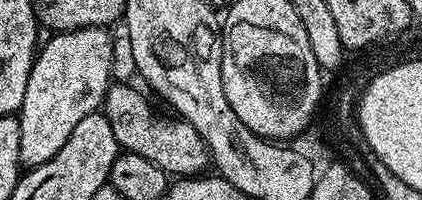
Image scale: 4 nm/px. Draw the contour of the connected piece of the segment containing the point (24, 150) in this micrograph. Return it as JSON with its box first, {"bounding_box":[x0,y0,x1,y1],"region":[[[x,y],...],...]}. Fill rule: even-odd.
{"bounding_box":[17,26,115,167],"region":[[[102,26],[64,30],[52,33],[51,39],[38,47],[29,84],[25,84],[23,107],[17,112],[21,124],[19,160],[24,167],[53,160],[77,123],[102,107],[103,97],[113,82],[111,61],[115,58],[115,46],[111,43],[111,32]]]}

